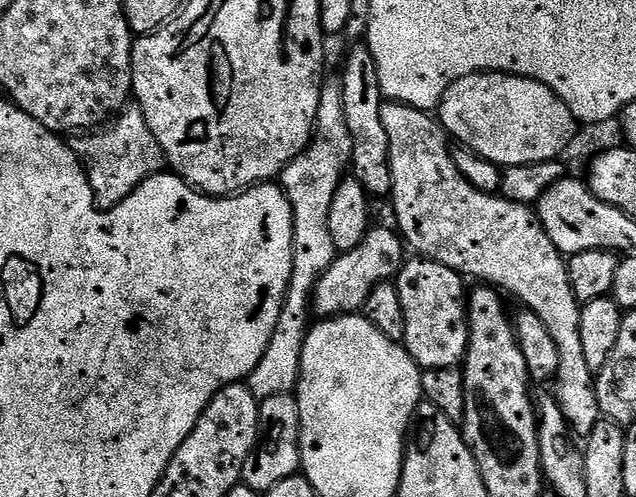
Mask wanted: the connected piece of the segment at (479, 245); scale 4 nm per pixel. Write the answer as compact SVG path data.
M387 102L384 103L380 116L381 125L389 138L392 176L389 201L395 207L394 223L399 235L410 247L412 244L419 251L416 253L420 257L441 262L464 278L472 276L473 279L479 280L475 282L502 290L508 297L516 296L522 307L528 308L530 312L537 314L537 318L541 318L541 322L545 322L549 335L557 346L559 365L553 381L554 398L561 406L561 414L565 414L570 431L576 437L587 437L601 418L601 413L595 389L596 373L592 372L589 362L585 362L581 342L583 310L569 282L567 260L563 253L557 250L557 246L553 246L545 226L539 221L536 209L506 200L502 194L482 192L474 188L461 174L461 170L457 170L452 149L447 149L448 137L434 115L408 104Z

